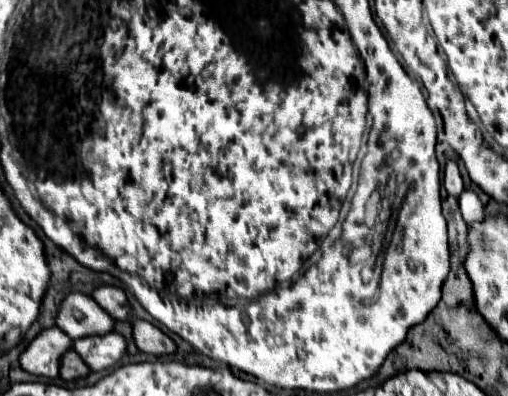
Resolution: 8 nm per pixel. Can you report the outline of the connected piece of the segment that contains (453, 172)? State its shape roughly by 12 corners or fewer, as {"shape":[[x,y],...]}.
{"shape":[[446,163],[444,187],[458,197],[464,191],[458,165]]}

